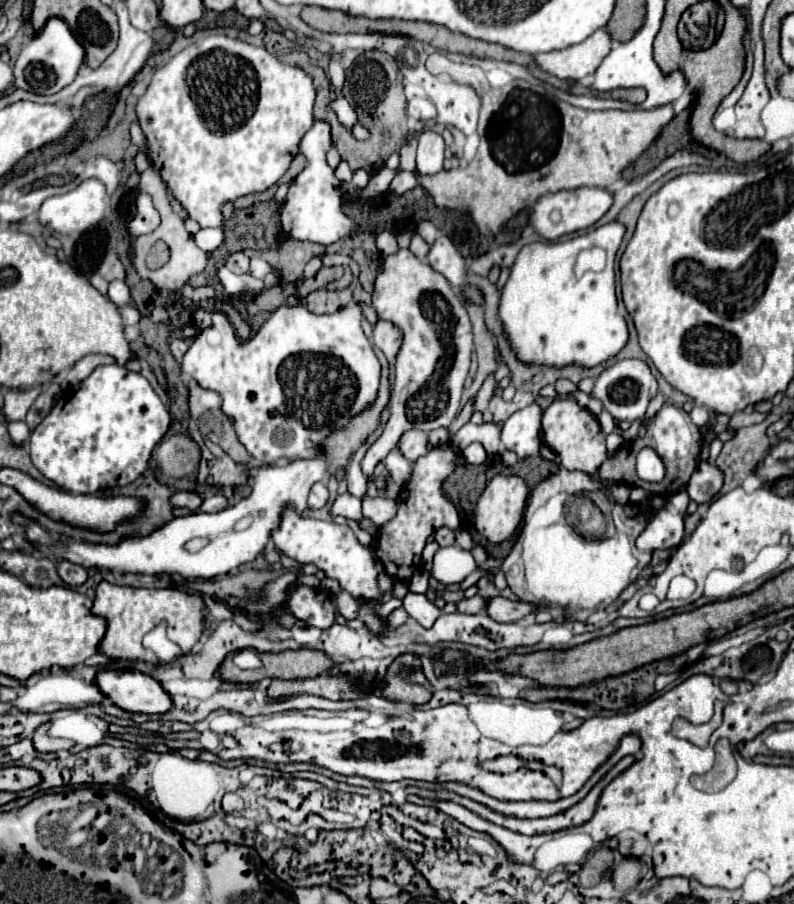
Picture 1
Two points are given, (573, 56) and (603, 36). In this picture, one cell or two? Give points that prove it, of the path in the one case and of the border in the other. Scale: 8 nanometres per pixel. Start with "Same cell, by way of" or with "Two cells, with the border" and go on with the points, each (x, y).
Same cell, by way of (589, 49)

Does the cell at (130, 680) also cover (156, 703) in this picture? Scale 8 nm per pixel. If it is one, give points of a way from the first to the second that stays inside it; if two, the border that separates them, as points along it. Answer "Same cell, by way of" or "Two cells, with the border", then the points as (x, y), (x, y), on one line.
Same cell, by way of (146, 695)

